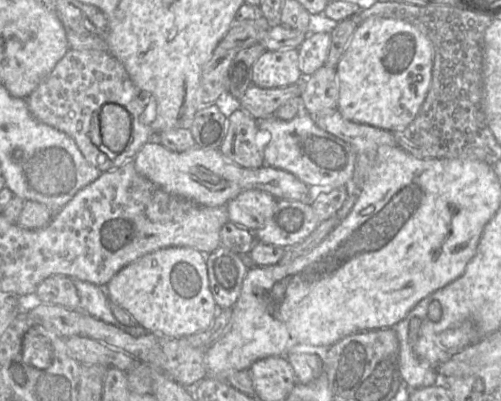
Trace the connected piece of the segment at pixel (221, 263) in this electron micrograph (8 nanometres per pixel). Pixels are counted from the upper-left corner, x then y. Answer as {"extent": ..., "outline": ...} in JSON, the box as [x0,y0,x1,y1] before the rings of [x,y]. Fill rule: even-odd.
{"extent":[205,245,250,309],"outline":[[[222,245],[205,256],[209,288],[217,307],[232,309],[250,269],[249,257],[242,258]]]}

